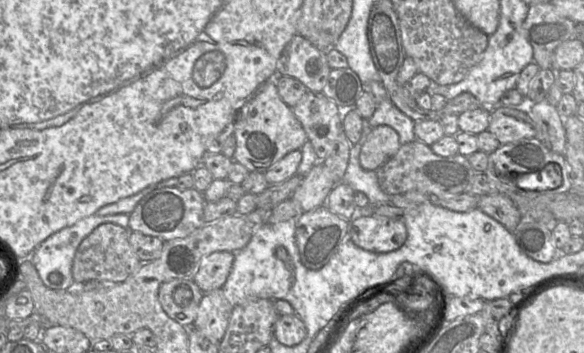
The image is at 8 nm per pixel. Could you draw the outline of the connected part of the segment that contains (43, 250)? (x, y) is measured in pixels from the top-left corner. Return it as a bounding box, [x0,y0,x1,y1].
[30,214,130,290]

